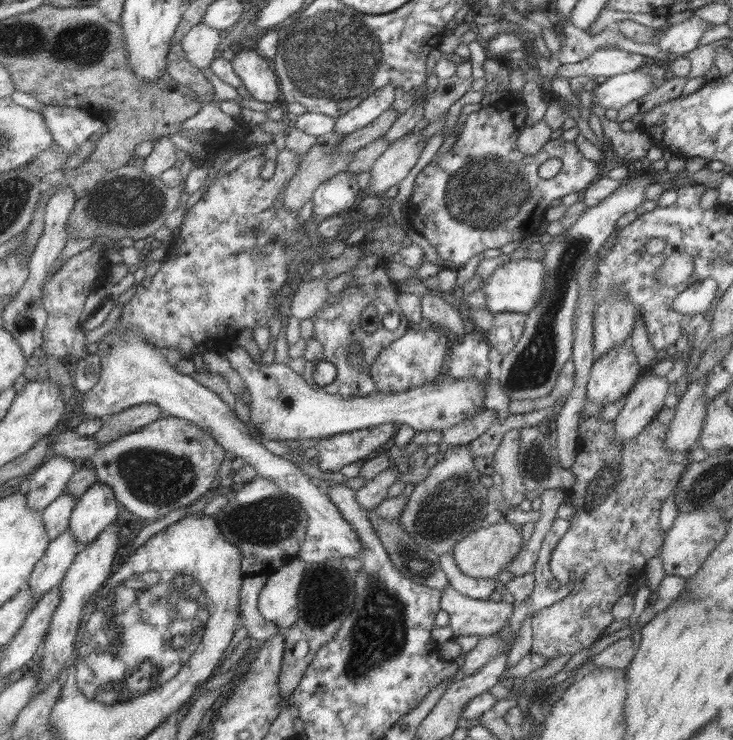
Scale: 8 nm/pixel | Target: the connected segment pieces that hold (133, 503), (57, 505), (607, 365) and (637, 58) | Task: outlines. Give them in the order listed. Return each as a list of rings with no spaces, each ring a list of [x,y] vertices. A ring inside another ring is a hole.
[[[169,415],[157,418],[147,426],[119,436],[107,444],[97,444],[93,436],[81,436],[73,429],[61,431],[51,442],[50,455],[65,456],[78,464],[83,462],[91,466],[98,481],[111,487],[115,500],[121,506],[143,520],[155,521],[171,510],[189,506],[194,500],[197,501],[212,491],[216,485],[217,471],[223,460],[224,450],[201,426]]]
[[[61,492],[53,502],[49,502],[41,511],[43,529],[49,541],[68,530],[69,517],[76,500],[77,497],[71,496],[69,492]]]
[[[628,337],[622,346],[611,348],[594,360],[586,384],[586,397],[589,402],[605,407],[618,398],[624,398],[642,373],[643,370],[635,362],[635,356],[631,354],[631,340]]]
[[[595,50],[588,58],[577,63],[563,64],[556,69],[556,73],[547,79],[546,87],[555,77],[570,79],[577,76],[586,76],[604,79],[615,74],[635,71],[645,63],[651,62],[643,55],[624,52],[623,50]]]

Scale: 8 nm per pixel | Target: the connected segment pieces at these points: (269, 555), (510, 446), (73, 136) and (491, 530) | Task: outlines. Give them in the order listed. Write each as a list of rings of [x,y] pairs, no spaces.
[[[255,476],[246,483],[233,487],[232,496],[225,506],[221,507],[213,516],[220,536],[238,549],[241,556],[240,570],[244,576],[262,575],[267,577],[274,574],[297,555],[306,534],[308,516],[301,511],[297,500],[284,494],[277,488],[277,484],[273,484],[271,480],[261,476]]]
[[[519,429],[507,430],[501,437],[493,457],[494,472],[500,479],[497,484],[500,494],[513,507],[518,506],[525,498],[526,489],[518,469],[517,446],[519,446]]]
[[[45,105],[40,114],[56,148],[67,154],[77,151],[89,136],[104,125],[99,119],[93,119],[75,107]]]
[[[506,520],[484,525],[482,528],[465,536],[451,553],[456,568],[466,576],[478,579],[491,579],[503,572],[514,557],[520,552],[523,538],[521,532]]]

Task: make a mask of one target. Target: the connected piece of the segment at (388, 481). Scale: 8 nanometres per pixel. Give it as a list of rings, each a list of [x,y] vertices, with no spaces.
[[[387,468],[375,474],[371,480],[354,490],[356,501],[361,508],[371,510],[386,498],[387,489],[399,478],[399,473],[394,468]]]

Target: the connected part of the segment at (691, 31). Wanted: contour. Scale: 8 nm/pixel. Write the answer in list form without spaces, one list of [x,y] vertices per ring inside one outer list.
[[[691,15],[679,23],[669,24],[664,28],[658,34],[655,44],[663,53],[668,53],[672,57],[681,56],[683,53],[694,50],[703,32],[710,28],[707,22]]]

